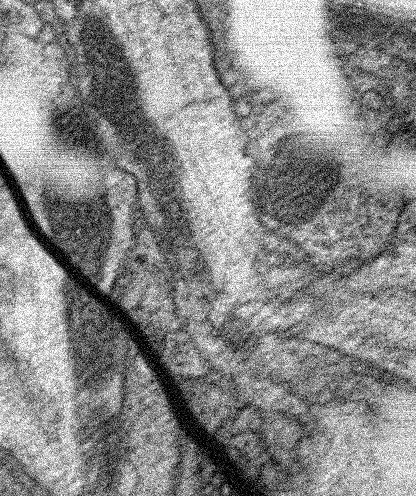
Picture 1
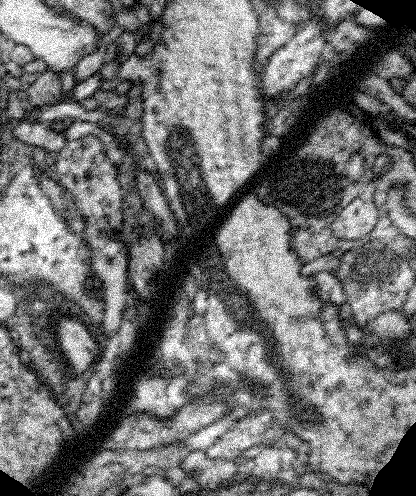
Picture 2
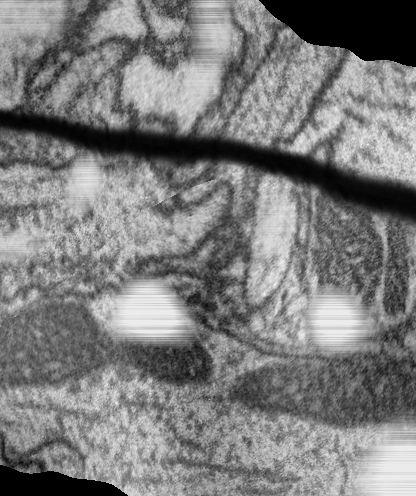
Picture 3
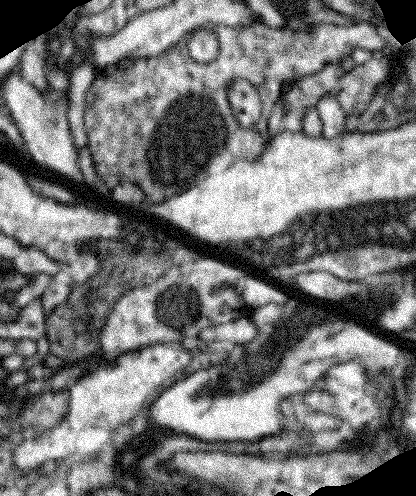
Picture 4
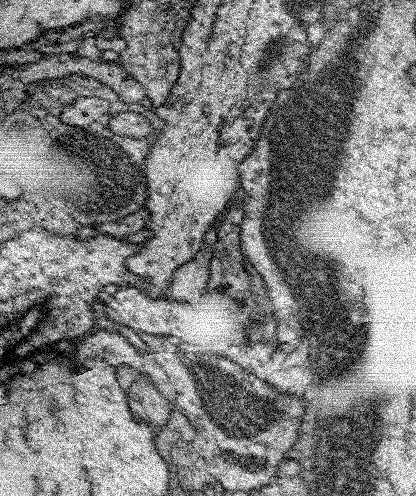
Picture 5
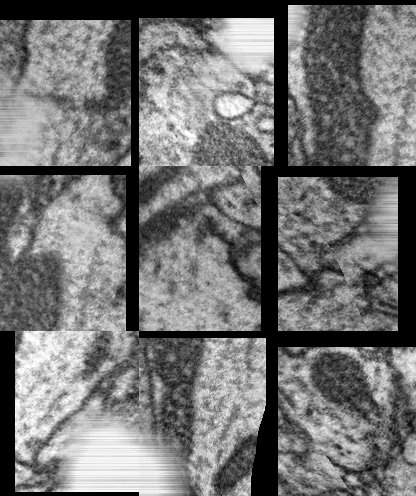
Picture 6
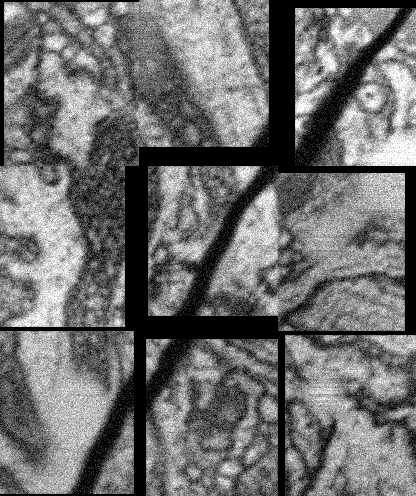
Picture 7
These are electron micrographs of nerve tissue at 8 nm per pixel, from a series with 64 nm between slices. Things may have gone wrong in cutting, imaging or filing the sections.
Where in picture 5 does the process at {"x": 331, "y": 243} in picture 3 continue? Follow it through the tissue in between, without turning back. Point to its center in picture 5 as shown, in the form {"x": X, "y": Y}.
{"x": 236, "y": 432}

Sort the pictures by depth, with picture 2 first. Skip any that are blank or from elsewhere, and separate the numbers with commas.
2, 4, 7, 1, 6, 5, 3

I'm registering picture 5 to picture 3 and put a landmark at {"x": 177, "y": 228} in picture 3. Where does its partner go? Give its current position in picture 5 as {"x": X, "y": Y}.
{"x": 176, "y": 238}

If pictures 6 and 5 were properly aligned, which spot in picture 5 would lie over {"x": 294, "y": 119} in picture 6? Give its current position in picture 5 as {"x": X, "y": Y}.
{"x": 268, "y": 301}

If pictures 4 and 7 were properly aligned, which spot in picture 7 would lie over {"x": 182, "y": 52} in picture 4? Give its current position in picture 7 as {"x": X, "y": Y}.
{"x": 376, "y": 126}

